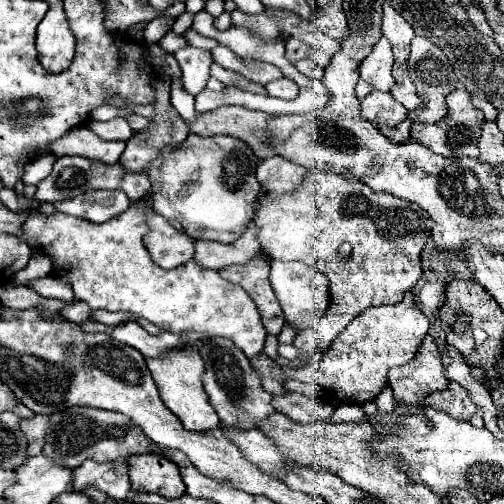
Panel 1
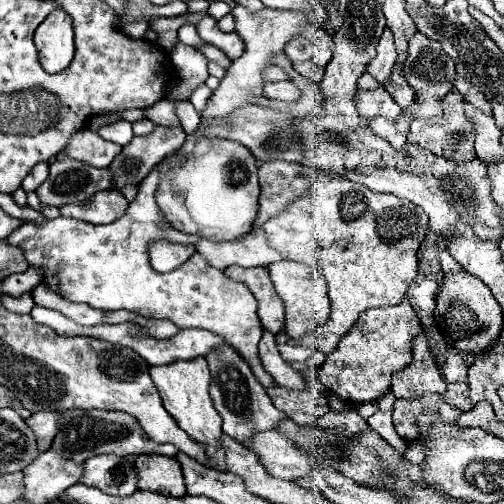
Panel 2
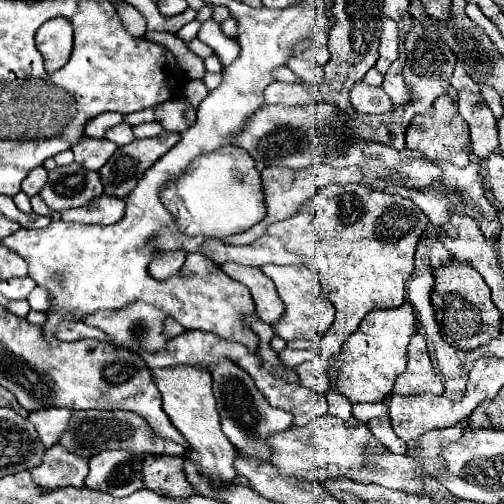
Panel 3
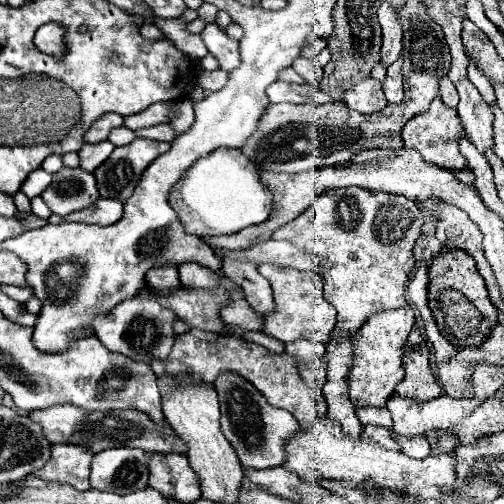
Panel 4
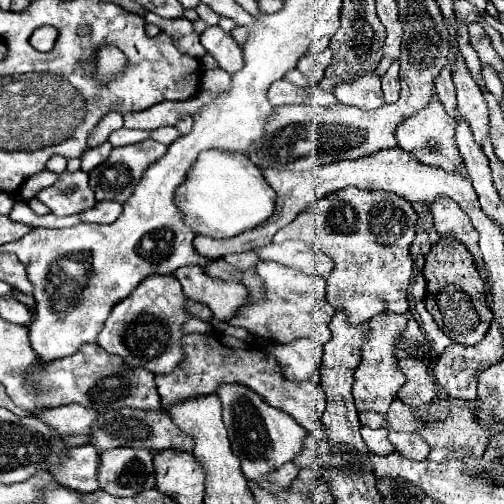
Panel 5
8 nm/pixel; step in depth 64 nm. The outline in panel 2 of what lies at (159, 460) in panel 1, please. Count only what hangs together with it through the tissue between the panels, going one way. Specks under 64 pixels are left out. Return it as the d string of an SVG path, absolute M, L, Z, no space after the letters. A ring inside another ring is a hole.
M138 456L136 458L138 470L138 488L158 492L164 496L184 496L186 484L182 476L180 462L170 456Z

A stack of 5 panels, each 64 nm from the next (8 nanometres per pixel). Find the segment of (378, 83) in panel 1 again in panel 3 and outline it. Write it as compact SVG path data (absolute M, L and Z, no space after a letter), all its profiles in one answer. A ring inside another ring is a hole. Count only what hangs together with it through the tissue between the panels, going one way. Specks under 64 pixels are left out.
M382 14L382 38L380 38L380 58L376 62L376 68L386 74L388 66L398 58L398 28L394 20L388 20L388 16Z

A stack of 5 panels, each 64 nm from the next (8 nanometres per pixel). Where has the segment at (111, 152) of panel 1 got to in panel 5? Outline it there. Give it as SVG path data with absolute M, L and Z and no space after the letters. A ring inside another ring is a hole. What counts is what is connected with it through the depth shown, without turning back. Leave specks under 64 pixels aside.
M104 142L95 148L88 148L82 156L82 172L90 172L98 164L102 164L110 156L110 150L112 150L110 142Z

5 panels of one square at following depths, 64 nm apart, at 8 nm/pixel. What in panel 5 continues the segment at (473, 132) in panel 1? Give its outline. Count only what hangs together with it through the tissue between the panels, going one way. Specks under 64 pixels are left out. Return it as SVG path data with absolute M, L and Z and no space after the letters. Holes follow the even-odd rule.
M434 98L424 110L420 110L414 116L410 116L408 120L404 120L396 128L394 134L396 134L398 146L404 148L406 152L412 152L416 156L416 160L422 160L422 164L438 166L438 168L444 168L446 172L454 172L460 168L460 162L462 162L458 148L456 148L456 142L454 142L454 128L456 128L456 120L450 118L446 114L444 106ZM432 144L438 144L440 152L434 152Z

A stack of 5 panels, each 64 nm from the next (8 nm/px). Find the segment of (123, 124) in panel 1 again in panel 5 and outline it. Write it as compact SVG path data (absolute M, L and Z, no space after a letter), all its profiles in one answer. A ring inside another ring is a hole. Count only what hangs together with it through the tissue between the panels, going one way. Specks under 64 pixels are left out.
M120 128L116 132L112 132L110 136L110 144L112 146L126 146L126 144L136 144L136 142L142 142L150 138L150 132L144 132L144 130L128 130L128 128Z

